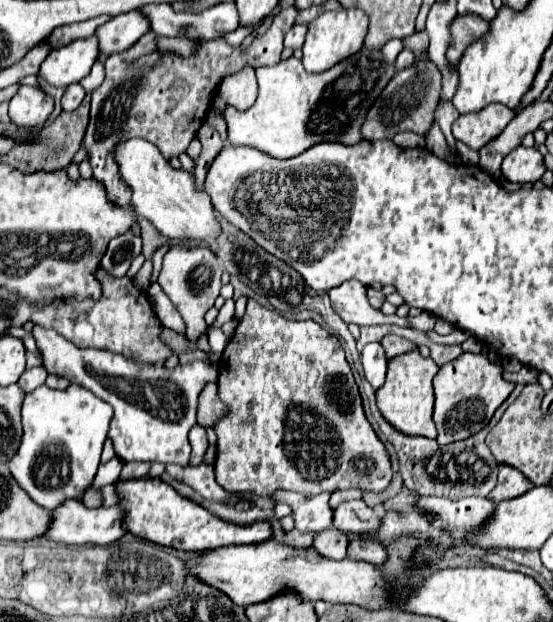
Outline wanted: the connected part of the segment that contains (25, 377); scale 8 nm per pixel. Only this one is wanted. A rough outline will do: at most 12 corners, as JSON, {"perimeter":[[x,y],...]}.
{"perimeter":[[30,368],[20,376],[18,386],[32,392],[44,384],[46,370]]}

